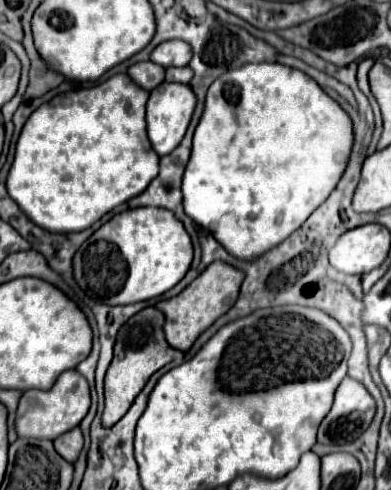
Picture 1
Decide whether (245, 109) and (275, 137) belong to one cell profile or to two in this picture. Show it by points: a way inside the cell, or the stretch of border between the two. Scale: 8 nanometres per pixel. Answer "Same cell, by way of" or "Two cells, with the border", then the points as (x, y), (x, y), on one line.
Same cell, by way of (260, 120)

